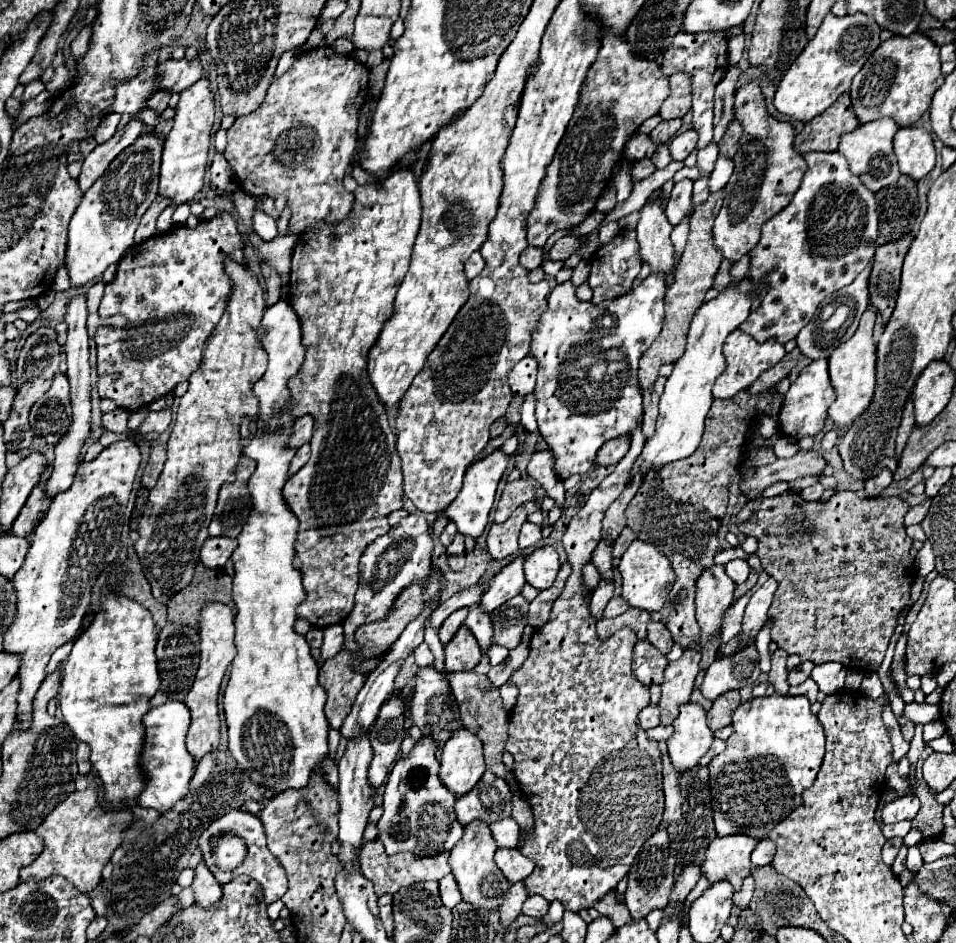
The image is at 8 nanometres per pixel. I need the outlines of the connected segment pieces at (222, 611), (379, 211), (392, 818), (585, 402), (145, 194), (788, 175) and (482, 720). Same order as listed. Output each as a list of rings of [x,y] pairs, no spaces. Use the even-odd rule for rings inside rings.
[[[205,603],[201,607],[199,615],[199,639],[201,639],[201,661],[199,669],[193,681],[191,691],[187,693],[187,707],[191,711],[191,727],[187,733],[187,751],[195,755],[199,761],[207,751],[215,751],[219,745],[219,709],[217,709],[217,695],[221,687],[221,679],[225,675],[225,669],[231,665],[235,657],[235,645],[233,645],[233,611],[229,605],[223,603]]]
[[[399,169],[395,173],[391,173],[387,179],[383,179],[381,183],[371,183],[371,185],[359,185],[355,189],[355,203],[351,213],[339,221],[339,223],[319,223],[319,227],[311,227],[311,231],[305,231],[305,235],[299,235],[297,245],[295,245],[295,253],[293,253],[293,261],[291,261],[291,281],[289,281],[289,303],[295,307],[295,311],[299,313],[301,325],[303,325],[303,343],[307,345],[307,353],[305,353],[305,363],[299,371],[299,375],[295,375],[295,379],[291,379],[289,389],[293,393],[295,399],[295,407],[291,409],[291,415],[301,417],[305,413],[311,413],[315,419],[315,433],[311,439],[311,459],[293,475],[289,477],[289,481],[283,487],[283,497],[287,501],[287,505],[291,507],[291,511],[299,517],[299,537],[297,537],[297,561],[295,567],[299,567],[303,571],[303,587],[307,591],[305,603],[299,605],[299,615],[303,619],[307,619],[313,627],[325,629],[329,625],[341,623],[353,609],[353,595],[357,591],[357,581],[359,581],[359,557],[363,555],[365,547],[369,543],[373,543],[379,535],[385,535],[391,527],[387,523],[387,515],[395,509],[403,507],[403,475],[401,475],[401,459],[397,455],[397,449],[393,445],[393,431],[389,429],[387,423],[387,415],[385,415],[385,407],[379,403],[379,397],[375,395],[375,389],[371,387],[369,375],[367,375],[367,353],[373,347],[375,339],[379,337],[379,331],[383,327],[383,323],[389,319],[391,309],[393,309],[393,299],[397,295],[399,283],[403,281],[407,269],[409,269],[409,257],[411,257],[411,249],[419,231],[419,223],[421,223],[421,201],[419,201],[419,187],[417,187],[417,179],[413,175],[413,171],[409,169]]]
[[[419,739],[411,755],[399,759],[387,779],[383,797],[383,817],[377,823],[377,839],[383,843],[387,855],[413,853],[417,857],[439,855],[451,851],[457,839],[463,835],[463,827],[455,819],[455,795],[451,795],[443,783],[439,783],[439,761],[435,759],[437,747],[433,739]]]
[[[649,275],[639,287],[629,293],[593,305],[589,301],[579,301],[575,297],[575,287],[567,281],[557,285],[549,295],[549,307],[535,327],[535,335],[531,341],[531,355],[539,361],[535,397],[537,397],[537,423],[539,433],[547,441],[549,449],[555,455],[555,471],[559,479],[567,479],[575,473],[583,475],[593,467],[593,459],[599,447],[611,439],[633,435],[643,417],[643,395],[637,383],[637,365],[641,355],[651,347],[663,327],[663,297],[665,283]],[[573,333],[587,333],[583,341],[573,343]]]
[[[155,131],[141,133],[133,145],[123,149],[109,165],[109,169],[87,189],[81,205],[69,221],[67,241],[67,269],[71,285],[85,285],[95,277],[101,277],[111,263],[119,263],[121,257],[133,247],[133,233],[157,197],[159,167],[163,155],[163,137]]]
[[[757,79],[741,85],[735,91],[735,119],[741,123],[743,135],[733,157],[735,171],[723,189],[723,205],[713,225],[715,245],[729,261],[739,261],[759,243],[763,223],[767,223],[793,199],[801,177],[807,171],[803,155],[793,149],[793,125],[787,121],[777,121],[767,113],[765,97]]]
[[[427,621],[427,629],[425,629],[425,643],[429,645],[433,657],[435,657],[435,663],[433,667],[439,669],[449,685],[451,685],[451,691],[457,699],[457,705],[459,705],[459,711],[461,711],[461,723],[467,731],[471,731],[473,735],[477,735],[483,743],[483,751],[485,751],[485,765],[491,773],[495,773],[497,777],[501,777],[509,787],[511,791],[519,791],[519,781],[515,779],[515,775],[503,765],[503,751],[505,751],[505,741],[507,741],[507,711],[503,709],[501,705],[501,697],[499,697],[499,689],[487,679],[487,675],[477,675],[473,671],[459,671],[459,673],[449,673],[445,671],[445,655],[443,655],[443,649],[441,649],[441,643],[439,643],[439,635],[437,635],[437,629],[433,629]]]

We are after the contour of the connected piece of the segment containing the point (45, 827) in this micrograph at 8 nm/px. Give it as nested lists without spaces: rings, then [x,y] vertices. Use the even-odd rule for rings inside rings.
[[[89,783],[83,791],[73,791],[63,803],[59,803],[35,829],[35,833],[45,841],[41,855],[21,869],[21,881],[39,881],[51,875],[61,875],[71,881],[79,891],[93,891],[101,881],[101,871],[111,859],[113,851],[121,843],[121,831],[133,815],[125,809],[105,811],[97,803],[97,783]]]

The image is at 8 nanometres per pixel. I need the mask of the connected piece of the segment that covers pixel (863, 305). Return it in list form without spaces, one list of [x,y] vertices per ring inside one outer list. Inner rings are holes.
[[[867,265],[865,271],[859,273],[851,285],[839,289],[825,303],[821,303],[821,309],[817,311],[817,315],[797,335],[797,347],[801,349],[803,355],[807,355],[809,359],[829,357],[835,347],[845,343],[855,333],[855,329],[859,325],[859,317],[869,307],[869,291],[867,291],[869,273],[871,273],[871,265]]]

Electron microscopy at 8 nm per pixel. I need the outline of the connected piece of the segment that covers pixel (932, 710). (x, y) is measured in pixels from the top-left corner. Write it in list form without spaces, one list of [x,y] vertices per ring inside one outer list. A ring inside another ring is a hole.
[[[907,703],[903,709],[903,717],[907,717],[913,723],[931,723],[939,719],[939,707],[937,705],[927,705],[927,703]]]

